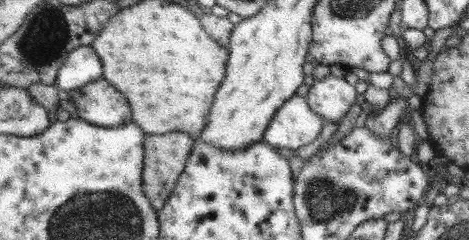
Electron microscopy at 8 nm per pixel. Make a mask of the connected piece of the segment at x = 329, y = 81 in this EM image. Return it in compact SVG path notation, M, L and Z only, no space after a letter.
M330 74L321 80L315 80L305 98L310 110L324 121L340 123L352 104L355 104L356 95L355 87L345 77Z

